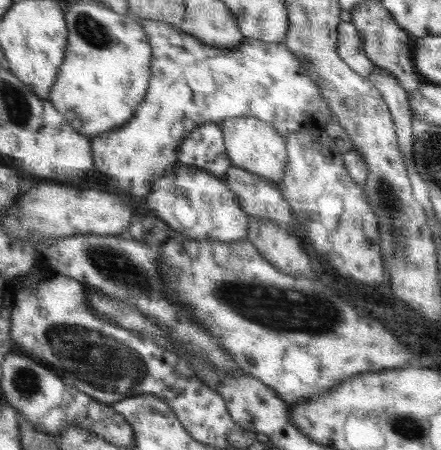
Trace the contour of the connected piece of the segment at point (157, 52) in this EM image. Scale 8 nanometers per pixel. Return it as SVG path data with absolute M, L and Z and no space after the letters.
M139 19L141 21L141 26L145 26L145 30L149 30L149 38L153 38L153 86L149 86L149 94L145 97L145 101L140 104L140 108L136 110L135 116L132 120L129 120L128 124L125 126L115 129L115 131L109 131L108 133L101 133L98 136L93 137L92 140L92 150L95 155L95 162L97 170L99 171L99 177L105 181L105 184L110 186L110 188L115 188L121 190L123 193L129 193L129 196L133 197L133 200L141 200L142 198L147 198L148 194L153 190L153 183L167 171L167 169L173 165L173 163L178 160L179 147L183 139L189 135L189 131L197 129L199 125L205 123L215 123L221 124L227 118L231 117L255 117L278 130L279 134L283 135L285 133L293 133L301 129L309 129L318 126L322 127L331 122L333 113L329 111L325 99L321 97L319 93L319 85L311 79L307 71L299 62L297 57L293 56L293 51L289 50L285 43L269 43L263 42L259 39L245 37L241 41L241 45L233 49L217 49L205 45L203 41L197 40L197 37L193 37L181 29L175 29L173 25L165 21L158 21L153 19Z

